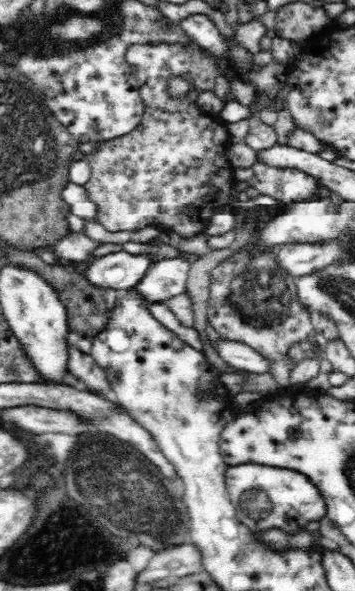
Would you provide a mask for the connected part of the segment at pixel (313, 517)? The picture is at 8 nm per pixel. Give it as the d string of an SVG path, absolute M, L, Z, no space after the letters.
M243 463L227 468L227 491L239 522L253 532L281 530L285 534L299 534L311 523L320 523L327 513L326 501L306 475L268 464Z

